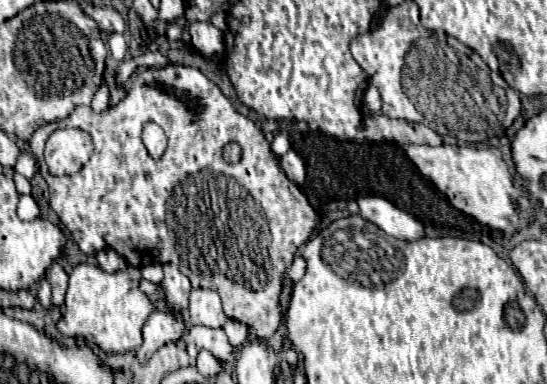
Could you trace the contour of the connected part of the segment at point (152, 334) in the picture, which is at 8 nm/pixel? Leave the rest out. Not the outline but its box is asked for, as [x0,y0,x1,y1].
[136,306,186,364]

